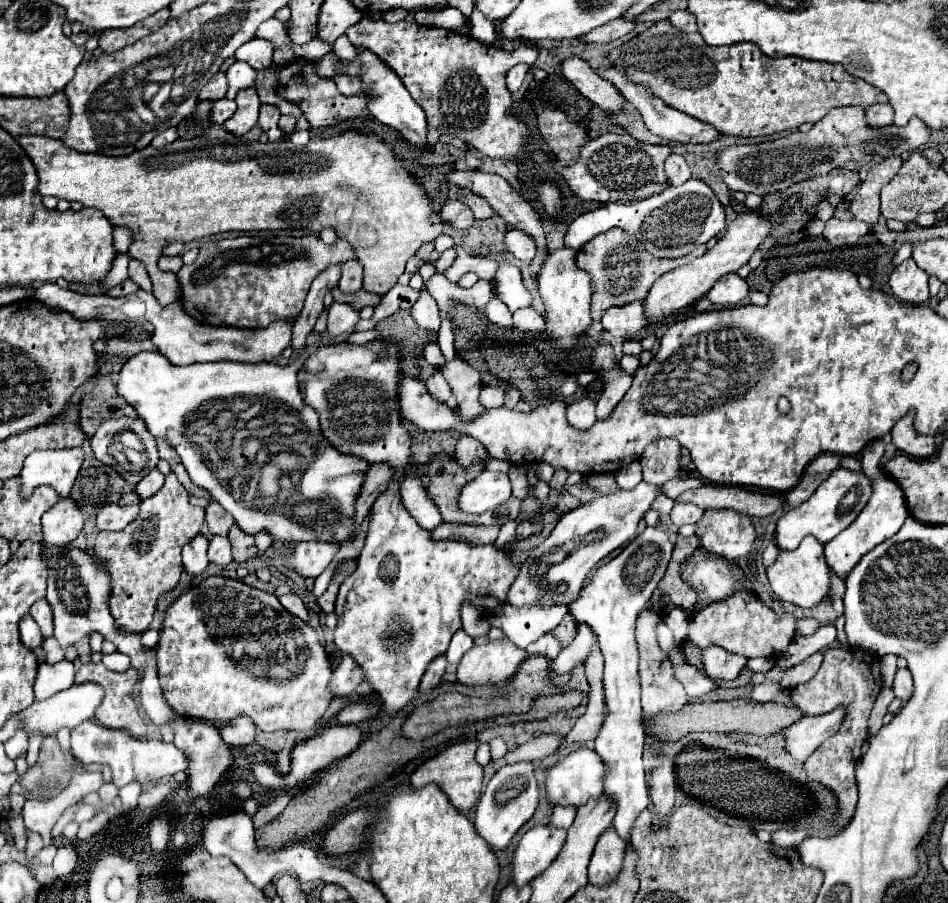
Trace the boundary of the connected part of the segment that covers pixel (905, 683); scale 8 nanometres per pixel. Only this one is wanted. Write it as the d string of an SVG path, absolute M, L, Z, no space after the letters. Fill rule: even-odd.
M899 668L895 674L895 682L893 682L893 692L895 696L905 704L911 698L913 692L913 678L911 672L907 668Z

